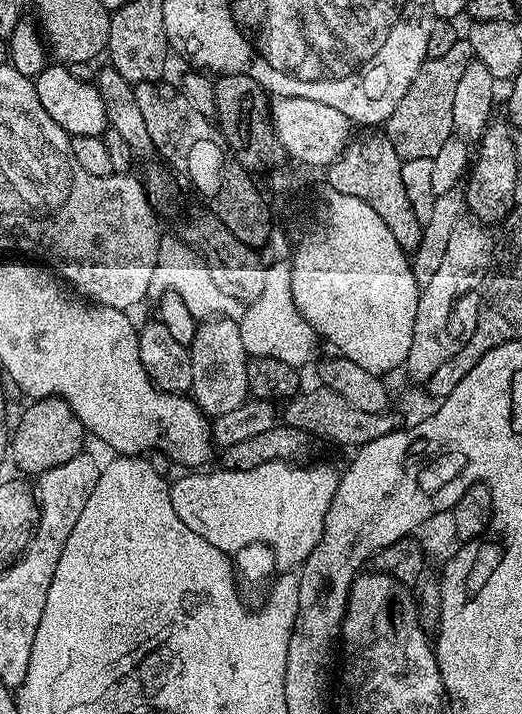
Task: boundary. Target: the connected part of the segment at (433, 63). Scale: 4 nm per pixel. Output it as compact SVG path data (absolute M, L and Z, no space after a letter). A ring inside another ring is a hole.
M459 38L445 55L428 57L414 74L410 90L402 94L402 102L394 106L394 114L386 121L386 135L401 161L410 158L432 158L442 150L442 145L453 136L454 93L466 66L473 60L472 47L467 38Z

